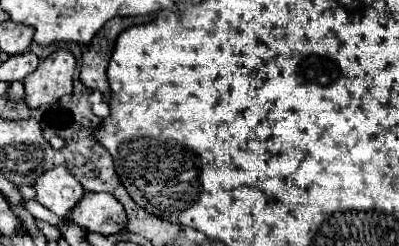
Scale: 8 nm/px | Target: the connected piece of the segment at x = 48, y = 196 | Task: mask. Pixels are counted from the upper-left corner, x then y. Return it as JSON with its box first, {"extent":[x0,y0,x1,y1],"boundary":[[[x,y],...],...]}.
{"extent":[33,165,85,219],"boundary":[[[57,165],[53,171],[41,175],[33,187],[37,191],[37,201],[61,219],[65,219],[85,195],[81,183],[65,165]]]}

